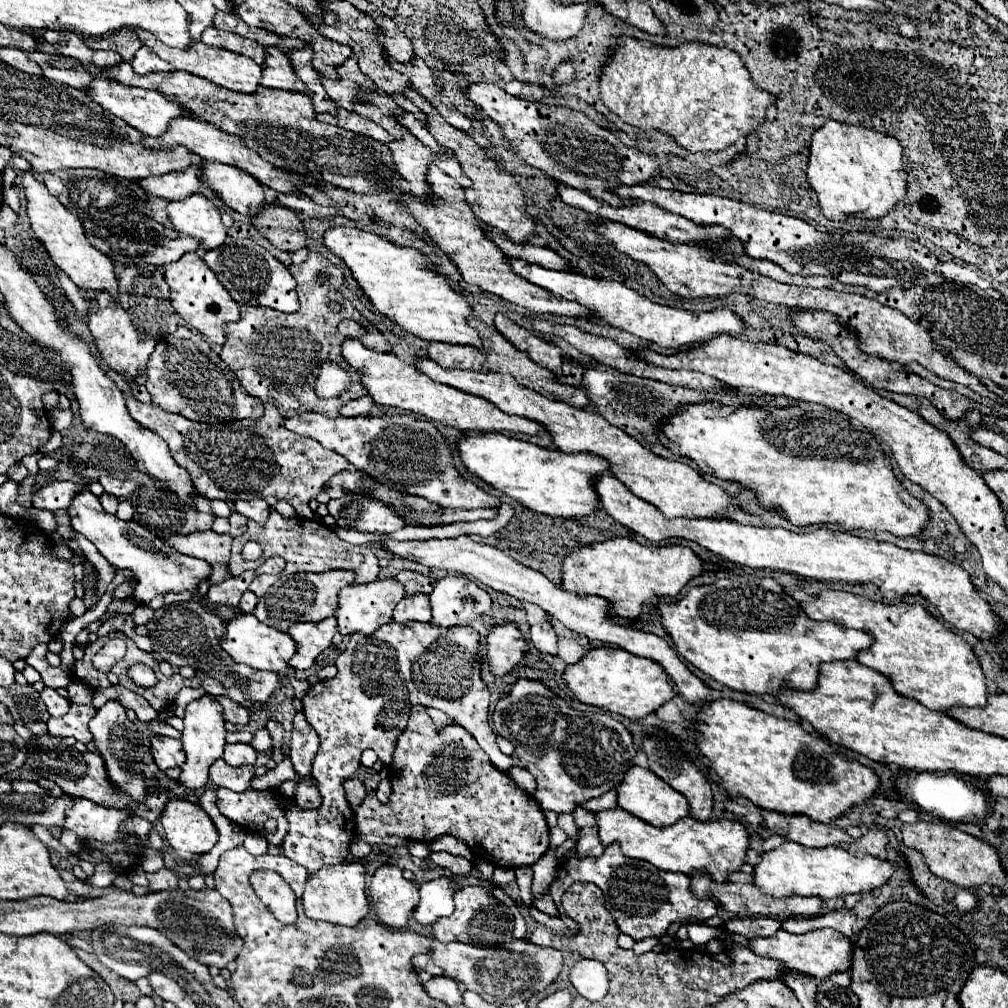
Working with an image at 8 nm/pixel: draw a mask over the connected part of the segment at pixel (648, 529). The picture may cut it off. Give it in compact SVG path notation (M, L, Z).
M603 474L593 480L593 488L597 490L597 498L601 508L619 524L629 530L641 534L649 542L659 542L667 538L685 538L693 540L709 552L723 556L735 564L749 568L769 568L781 570L789 574L797 574L801 578L811 578L819 582L847 582L847 584L869 584L873 582L885 598L893 596L923 596L929 604L933 604L939 614L957 630L971 632L979 640L987 640L999 634L999 618L989 608L989 604L977 594L971 584L969 574L945 560L925 552L911 552L897 548L889 542L877 542L853 536L849 532L831 532L825 528L817 528L809 534L795 534L785 528L759 528L749 524L739 524L735 520L717 520L717 518L675 518L669 520L661 514L659 508L649 506L641 498L635 498L617 478L611 474Z

